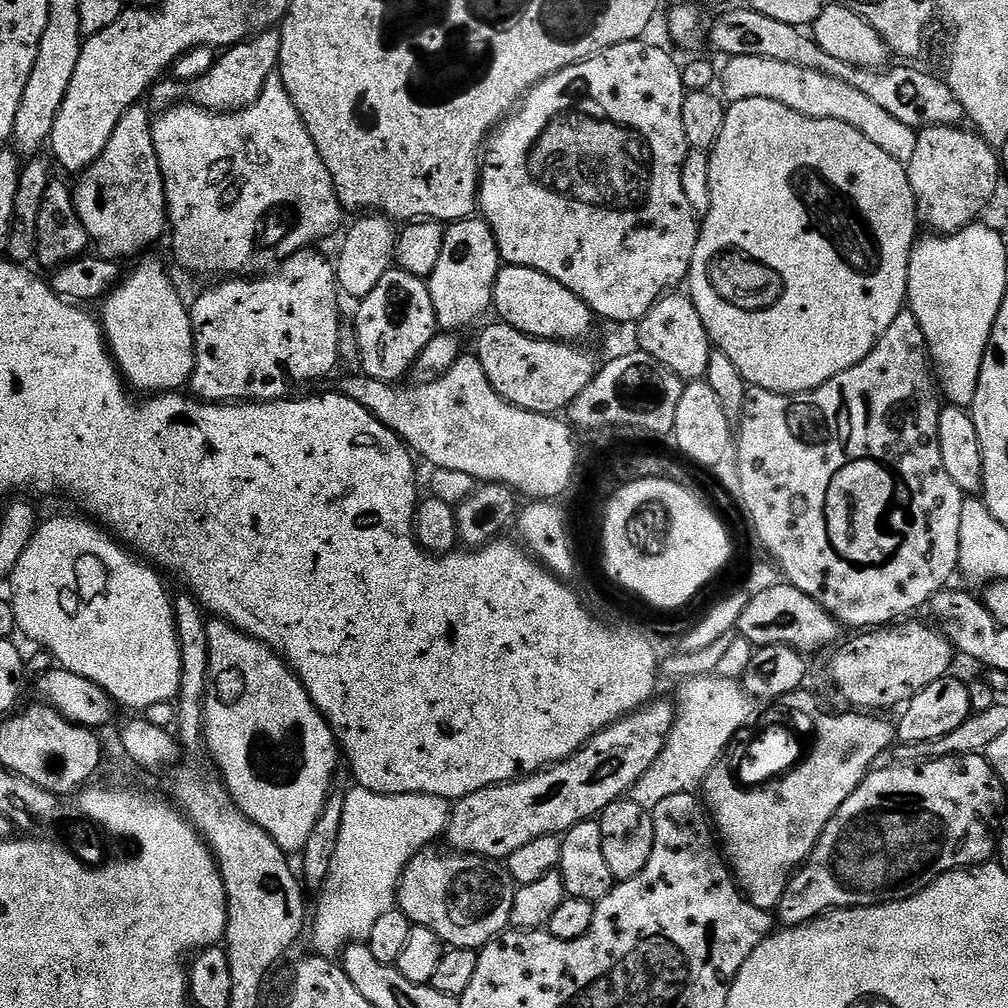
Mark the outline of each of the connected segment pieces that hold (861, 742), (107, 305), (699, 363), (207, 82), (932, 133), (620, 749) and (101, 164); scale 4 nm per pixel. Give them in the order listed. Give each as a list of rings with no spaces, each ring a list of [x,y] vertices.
[[[844,710],[841,716],[825,714],[820,720],[820,744],[816,744],[816,756],[812,756],[812,760],[808,760],[796,776],[788,776],[772,784],[743,787],[738,783],[733,769],[724,762],[714,765],[708,772],[702,785],[703,803],[710,813],[732,875],[736,877],[744,897],[758,910],[772,912],[779,909],[789,878],[808,859],[830,818],[838,814],[842,802],[846,802],[846,798],[850,798],[850,794],[854,794],[868,773],[873,771],[877,763],[875,760],[897,743],[896,724],[880,716],[883,715],[865,714],[860,710]]]
[[[156,260],[142,261],[123,280],[124,277],[102,300],[104,338],[120,375],[129,389],[140,394],[183,389],[183,384],[185,387],[191,381],[196,357],[189,305],[186,300],[184,304],[167,270]]]
[[[673,290],[650,306],[647,314],[635,325],[639,351],[650,354],[654,362],[662,362],[678,379],[691,382],[704,379],[710,354],[714,350],[711,338],[702,326],[702,317],[694,306],[691,296],[680,290]]]
[[[276,30],[259,32],[240,44],[233,44],[217,55],[215,62],[206,74],[197,80],[188,80],[187,99],[199,108],[207,108],[209,112],[237,112],[240,108],[248,108],[262,94],[264,83],[277,71],[280,62],[280,33]]]
[[[939,124],[936,128],[925,128],[917,135],[914,154],[906,161],[908,185],[912,191],[916,219],[928,227],[932,234],[958,232],[968,227],[981,215],[984,205],[994,194],[996,184],[1001,183],[1002,165],[997,149],[984,141],[983,136],[964,126]]]
[[[653,699],[640,711],[615,720],[558,764],[455,801],[446,833],[446,841],[452,847],[449,849],[504,862],[514,850],[526,846],[526,842],[534,842],[534,838],[560,836],[580,820],[599,817],[606,806],[627,797],[638,778],[642,778],[642,774],[654,766],[658,754],[662,754],[676,722],[676,708],[673,701],[671,704],[660,699]]]
[[[138,103],[122,114],[118,126],[114,126],[114,134],[110,134],[110,142],[106,142],[106,150],[85,172],[79,173],[76,188],[74,184],[76,217],[104,258],[132,256],[150,247],[166,232],[164,184],[152,142],[154,120],[144,107]]]

